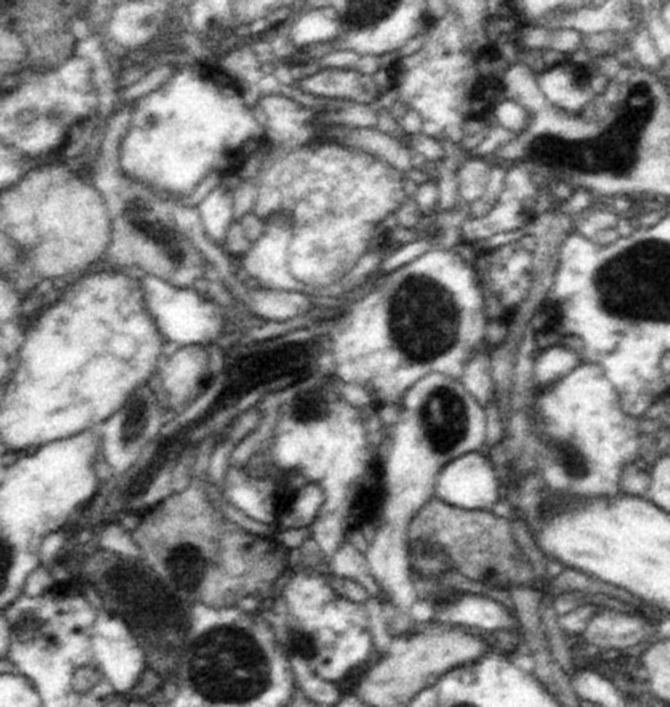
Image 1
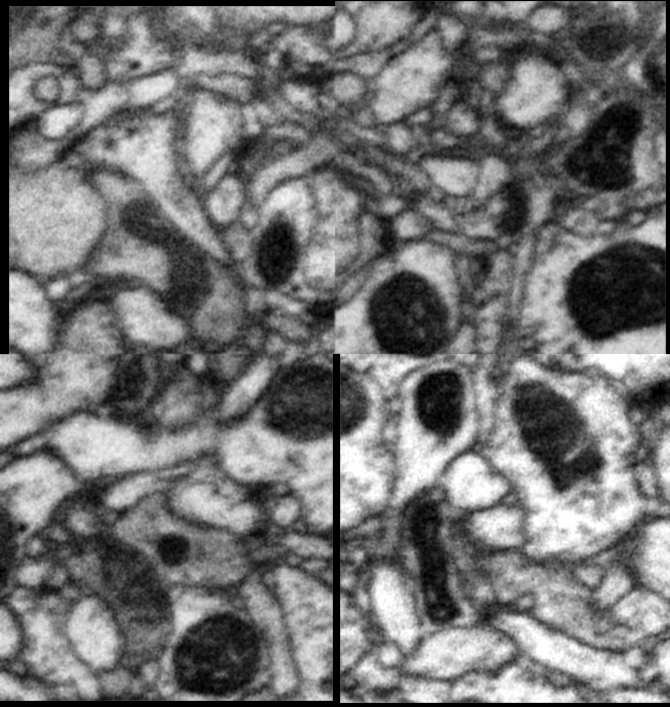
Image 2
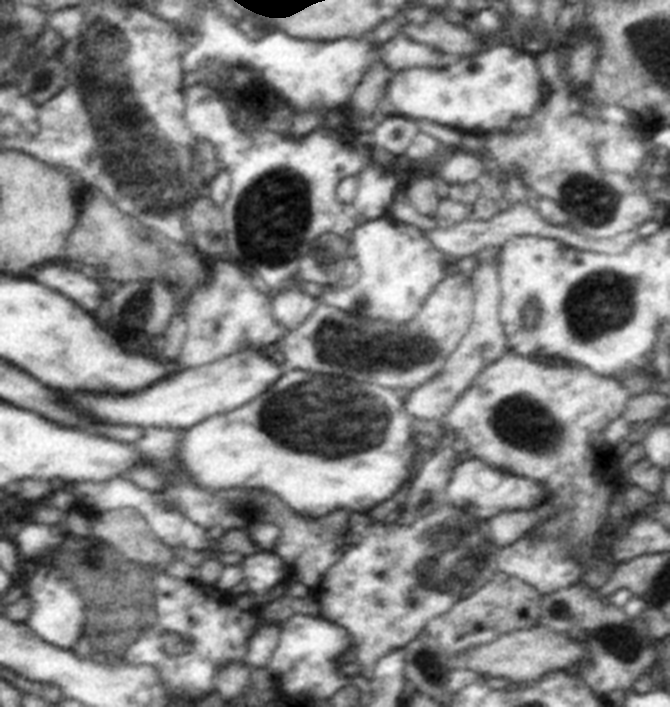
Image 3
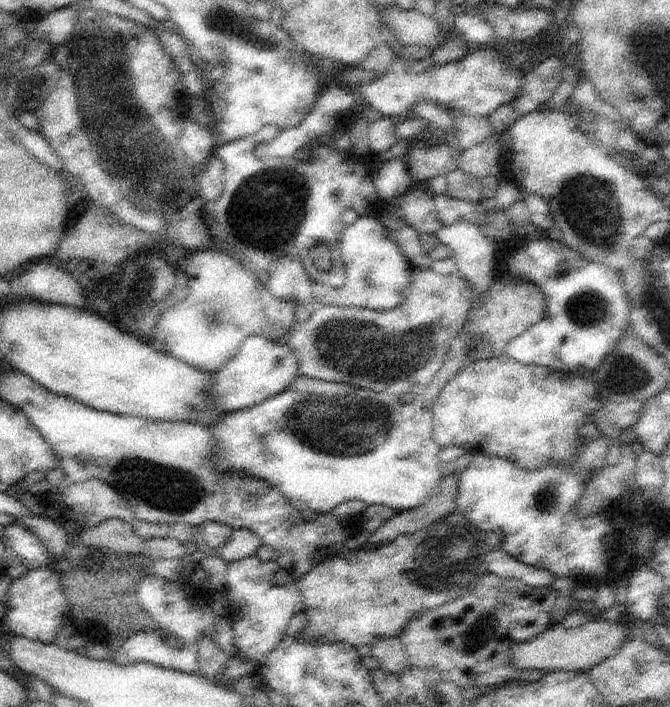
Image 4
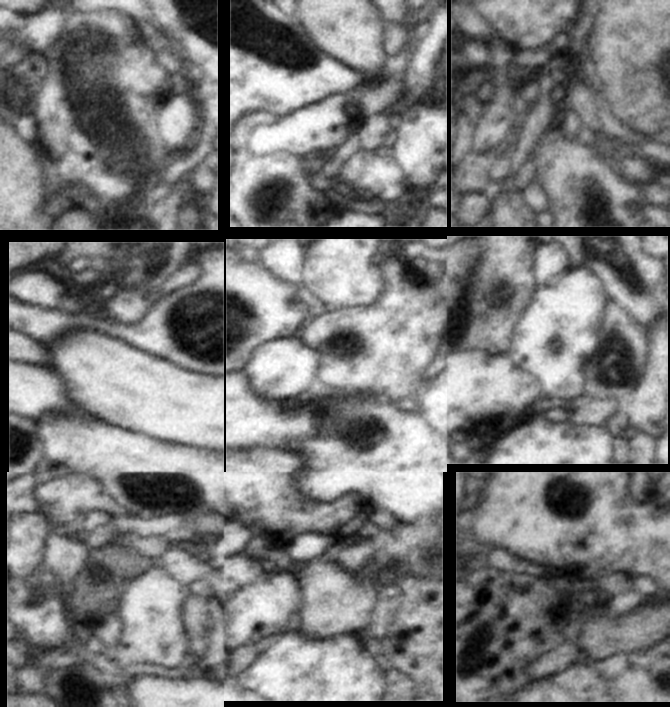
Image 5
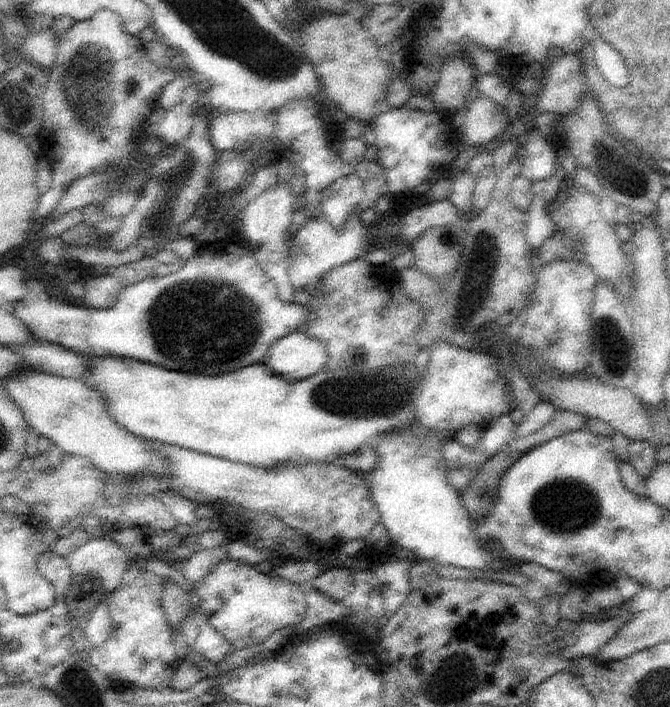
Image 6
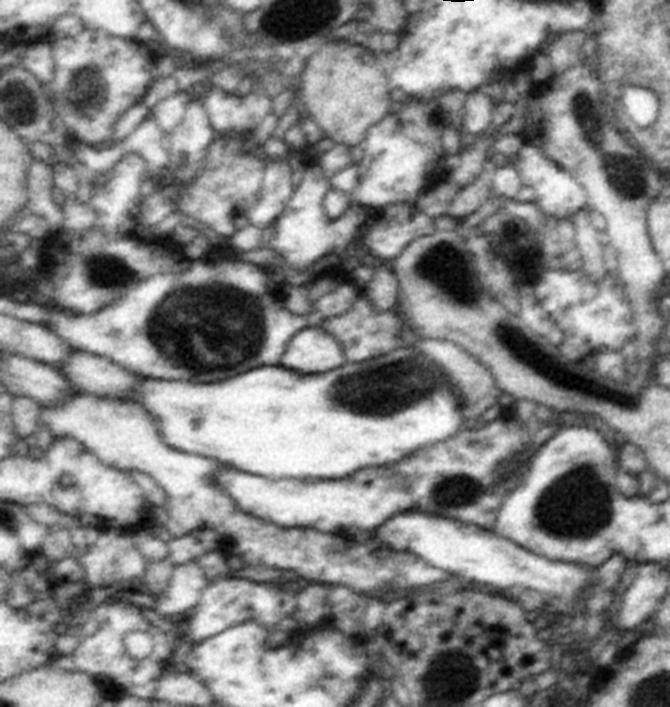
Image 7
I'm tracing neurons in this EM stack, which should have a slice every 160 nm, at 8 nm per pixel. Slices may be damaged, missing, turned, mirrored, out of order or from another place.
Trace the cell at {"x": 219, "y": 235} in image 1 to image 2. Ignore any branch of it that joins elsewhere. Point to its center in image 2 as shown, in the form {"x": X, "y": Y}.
{"x": 224, "y": 206}

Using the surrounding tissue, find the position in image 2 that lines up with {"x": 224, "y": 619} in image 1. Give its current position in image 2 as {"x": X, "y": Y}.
{"x": 222, "y": 612}

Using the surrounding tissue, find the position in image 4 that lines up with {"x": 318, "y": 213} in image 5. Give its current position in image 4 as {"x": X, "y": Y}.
{"x": 312, "y": 222}

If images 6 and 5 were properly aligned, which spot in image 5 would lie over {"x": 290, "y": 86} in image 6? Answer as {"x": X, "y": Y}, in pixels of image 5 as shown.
{"x": 296, "y": 77}

